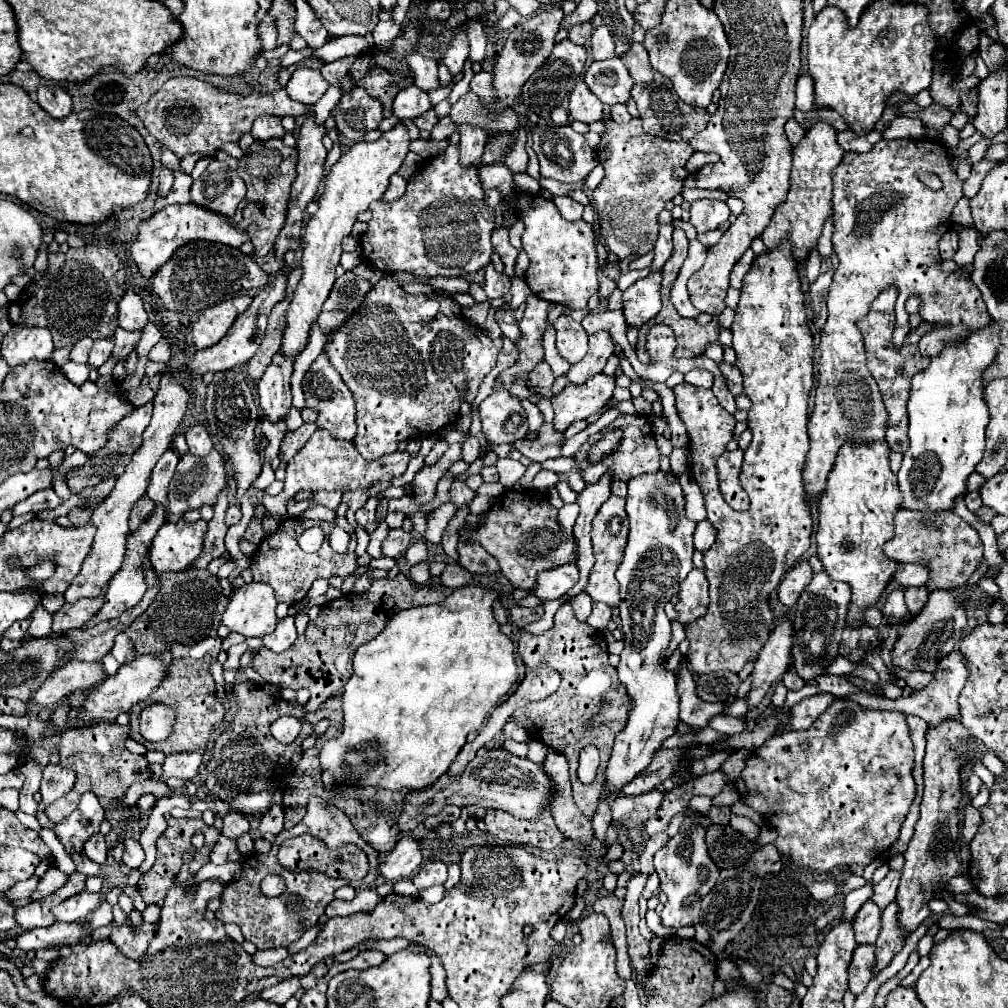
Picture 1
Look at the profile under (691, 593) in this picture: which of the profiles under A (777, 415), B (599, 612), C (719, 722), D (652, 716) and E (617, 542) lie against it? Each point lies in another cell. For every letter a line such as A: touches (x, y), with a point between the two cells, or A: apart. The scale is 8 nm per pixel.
A: touches (708, 598)
B: apart
C: apart
D: touches (683, 579)
E: apart

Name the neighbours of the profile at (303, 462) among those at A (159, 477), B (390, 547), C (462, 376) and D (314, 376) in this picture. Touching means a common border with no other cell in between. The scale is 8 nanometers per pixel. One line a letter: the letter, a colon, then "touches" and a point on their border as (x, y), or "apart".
A: apart
B: apart
C: touches (370, 459)
D: touches (335, 435)

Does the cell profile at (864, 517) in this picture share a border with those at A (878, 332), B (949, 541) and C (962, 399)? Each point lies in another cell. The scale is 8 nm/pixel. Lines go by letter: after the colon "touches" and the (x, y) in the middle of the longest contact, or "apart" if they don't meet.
A: touches (887, 444)
B: touches (891, 538)
C: touches (899, 489)

